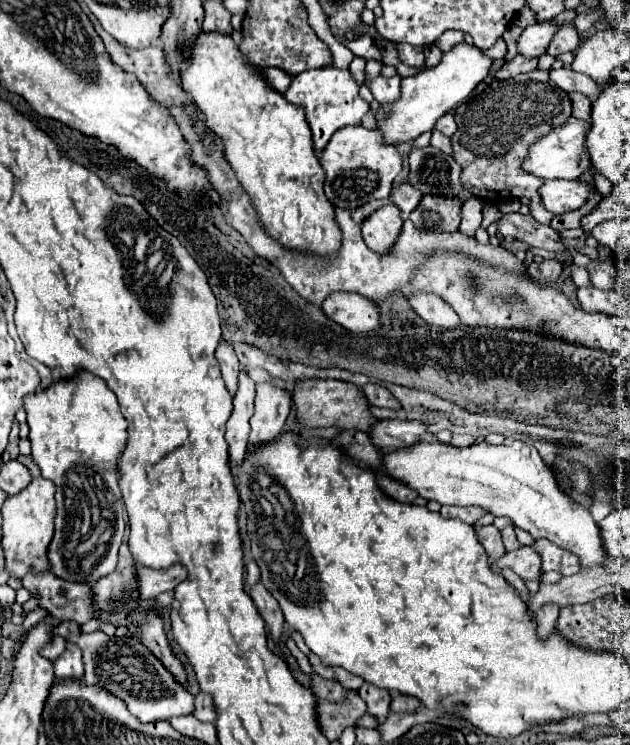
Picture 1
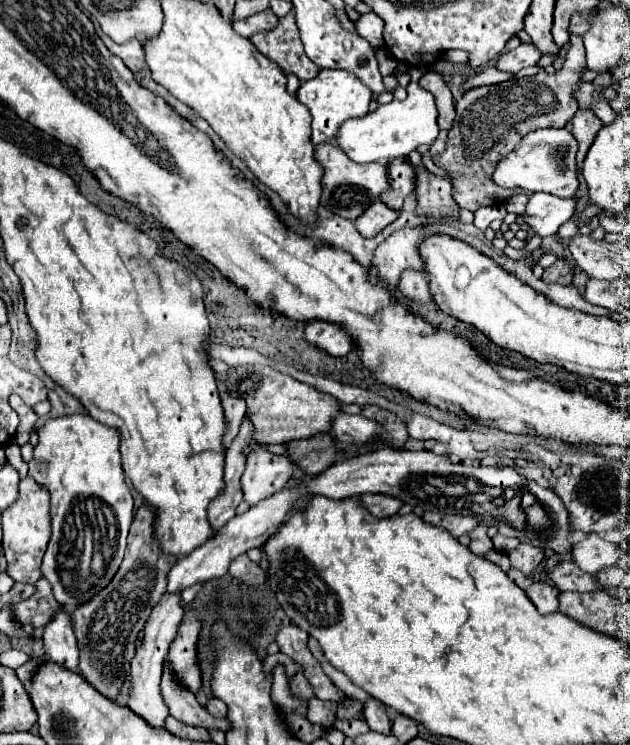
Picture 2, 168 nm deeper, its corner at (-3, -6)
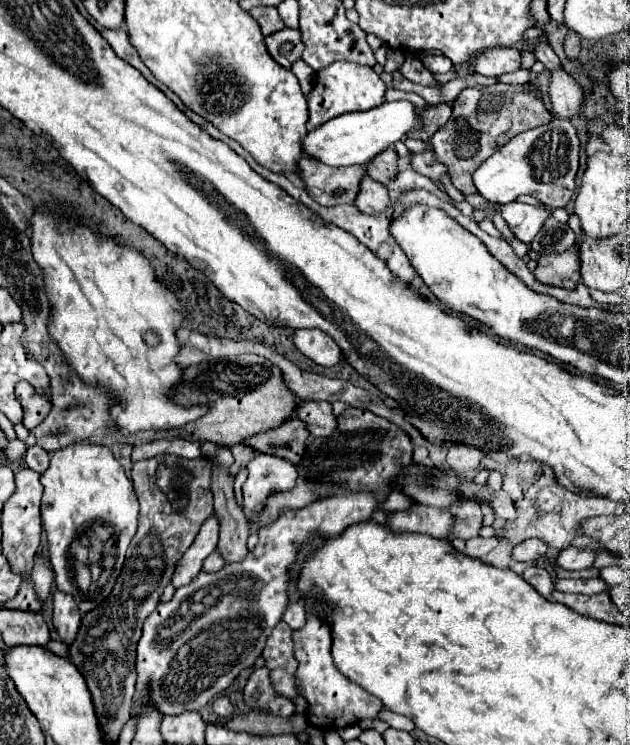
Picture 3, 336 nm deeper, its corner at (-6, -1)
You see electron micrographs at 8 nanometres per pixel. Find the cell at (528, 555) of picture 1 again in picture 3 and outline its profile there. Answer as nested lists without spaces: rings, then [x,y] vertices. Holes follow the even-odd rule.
[[[526,539],[526,541],[522,541],[522,543],[518,543],[514,547],[512,555],[514,555],[516,561],[532,563],[532,561],[540,559],[546,553],[546,549],[548,549],[548,545],[544,541],[540,541],[540,539]]]

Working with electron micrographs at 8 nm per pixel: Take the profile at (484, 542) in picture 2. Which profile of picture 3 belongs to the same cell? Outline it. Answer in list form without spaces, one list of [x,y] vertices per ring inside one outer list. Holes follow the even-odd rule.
[[[464,501],[464,505],[456,505],[456,509],[450,509],[450,511],[456,513],[456,533],[452,533],[452,537],[448,537],[448,541],[452,541],[454,537],[460,537],[464,541],[478,537],[478,533],[482,529],[480,503]]]

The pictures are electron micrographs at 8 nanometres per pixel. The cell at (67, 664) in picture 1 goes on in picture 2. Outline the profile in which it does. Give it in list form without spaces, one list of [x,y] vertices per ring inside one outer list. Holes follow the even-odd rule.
[[[59,610],[43,632],[45,656],[67,670],[79,672],[79,650],[67,610]]]

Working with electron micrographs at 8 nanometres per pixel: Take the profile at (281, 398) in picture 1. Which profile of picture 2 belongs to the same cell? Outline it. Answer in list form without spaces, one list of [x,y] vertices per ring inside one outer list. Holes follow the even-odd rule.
[[[259,448],[247,458],[245,474],[241,478],[243,498],[249,504],[257,504],[259,500],[283,490],[291,476],[293,464],[287,456],[275,456]]]

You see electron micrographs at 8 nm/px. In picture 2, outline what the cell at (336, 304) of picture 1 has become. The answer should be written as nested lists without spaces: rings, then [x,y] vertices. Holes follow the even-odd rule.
[[[309,322],[305,326],[303,338],[311,346],[321,348],[327,354],[333,354],[335,358],[347,356],[347,352],[353,348],[347,332],[341,326],[331,324],[331,322]]]

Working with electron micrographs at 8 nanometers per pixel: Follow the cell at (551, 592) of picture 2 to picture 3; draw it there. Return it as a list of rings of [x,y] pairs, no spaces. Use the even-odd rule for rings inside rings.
[[[528,567],[522,575],[526,579],[526,583],[530,583],[542,597],[550,599],[552,597],[552,591],[554,591],[554,583],[550,579],[550,573],[546,569],[540,569],[540,567]]]

